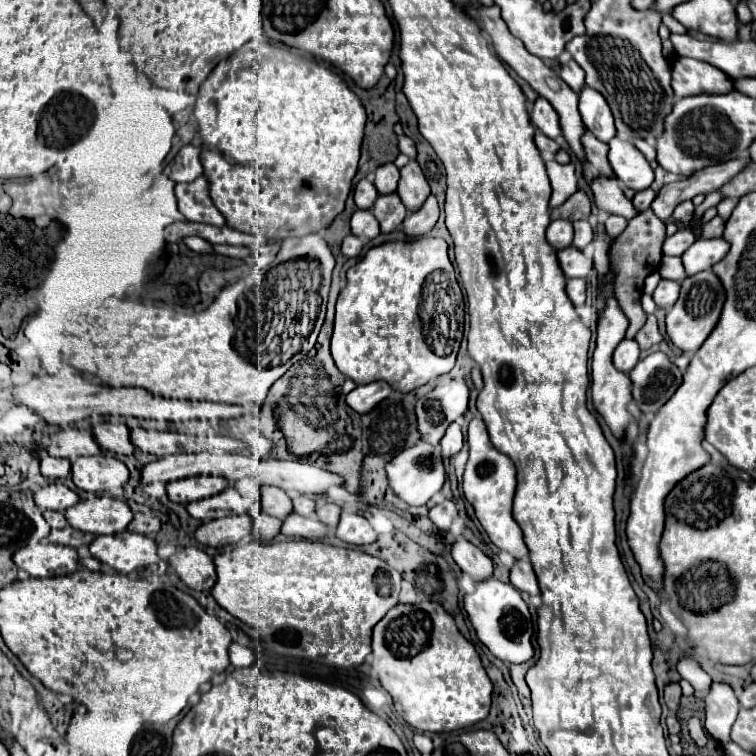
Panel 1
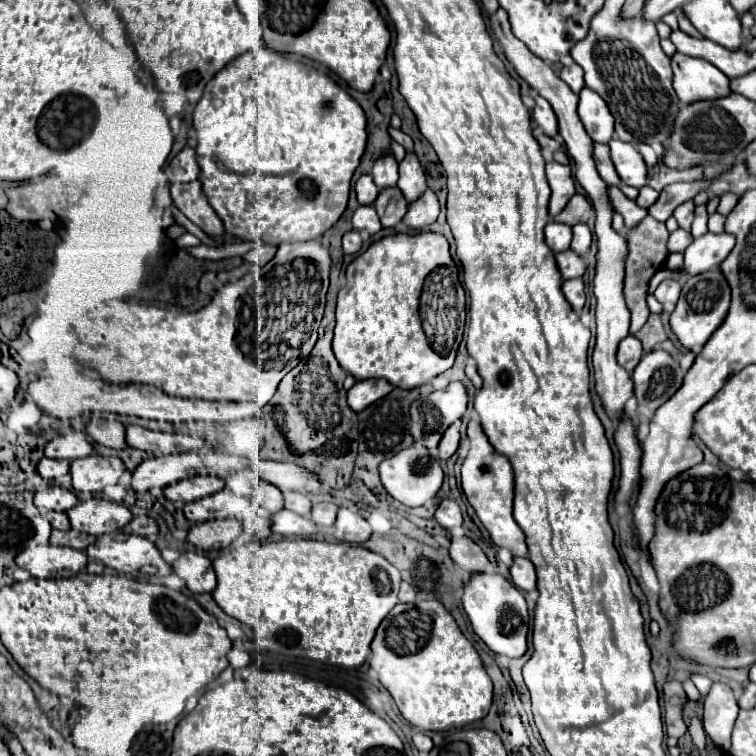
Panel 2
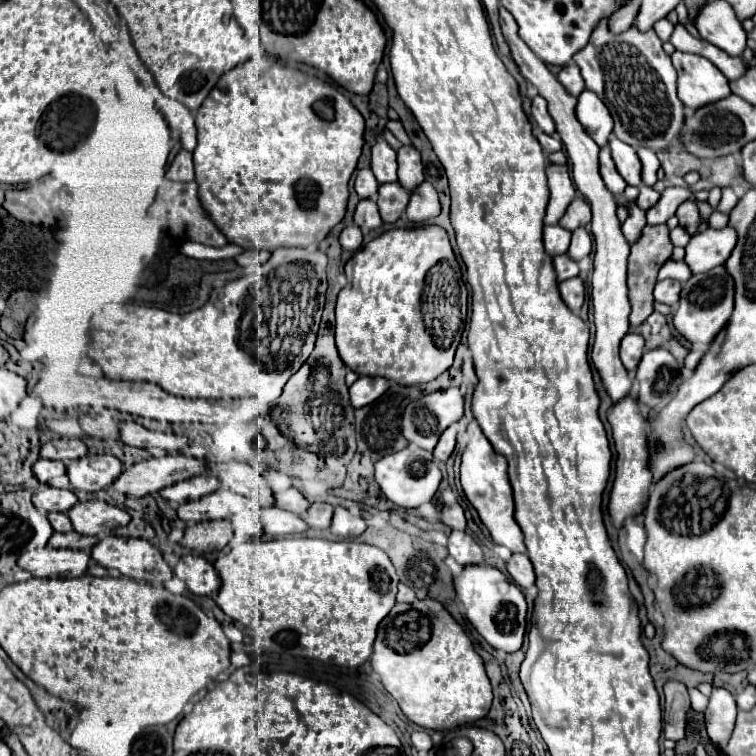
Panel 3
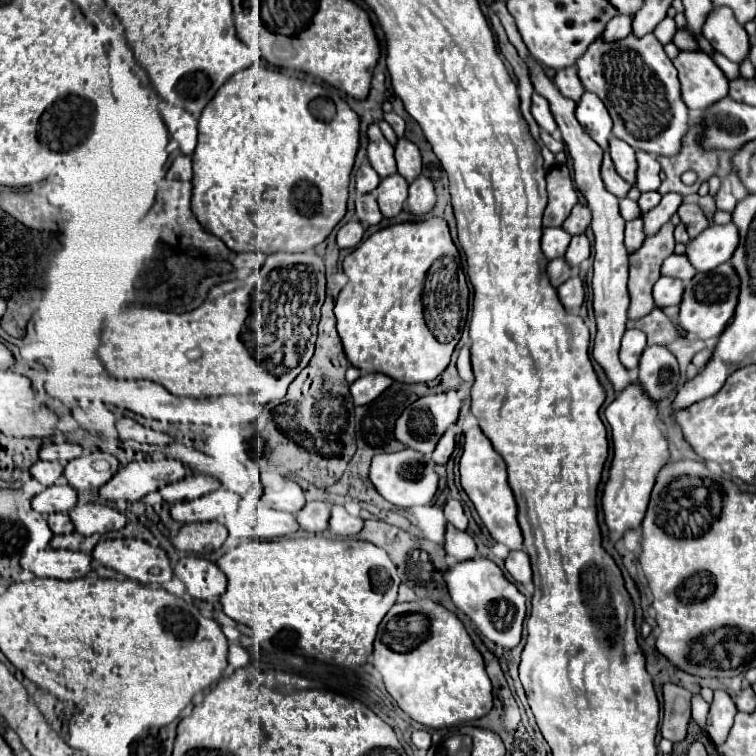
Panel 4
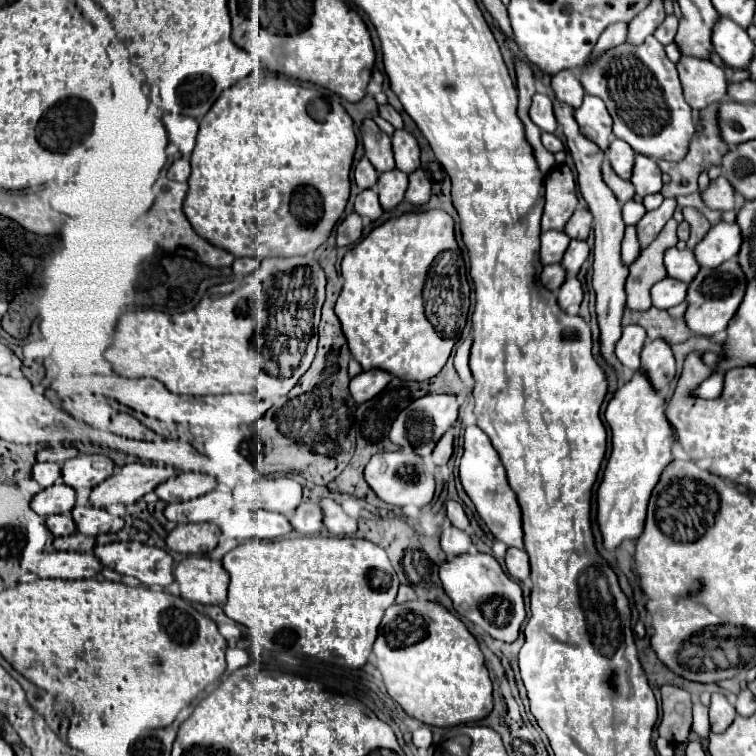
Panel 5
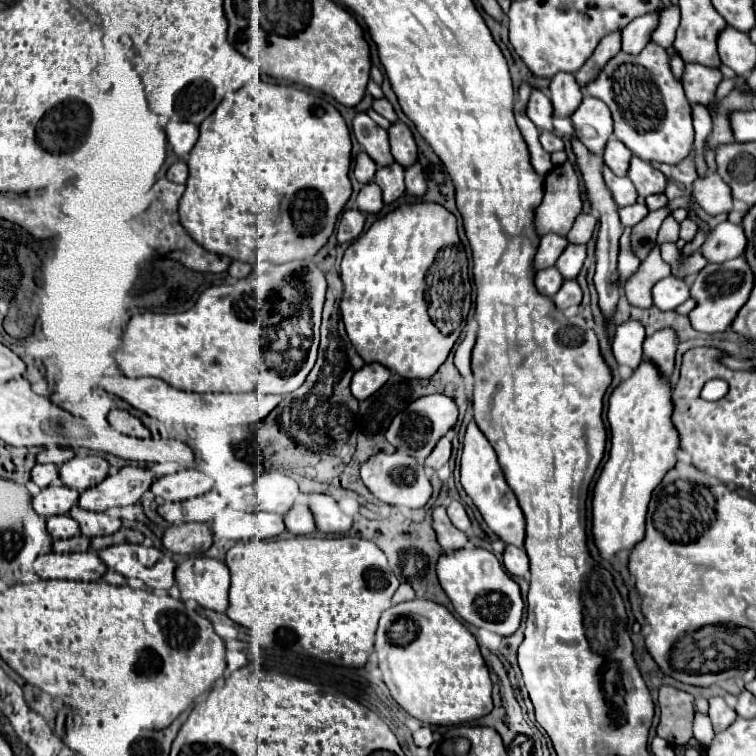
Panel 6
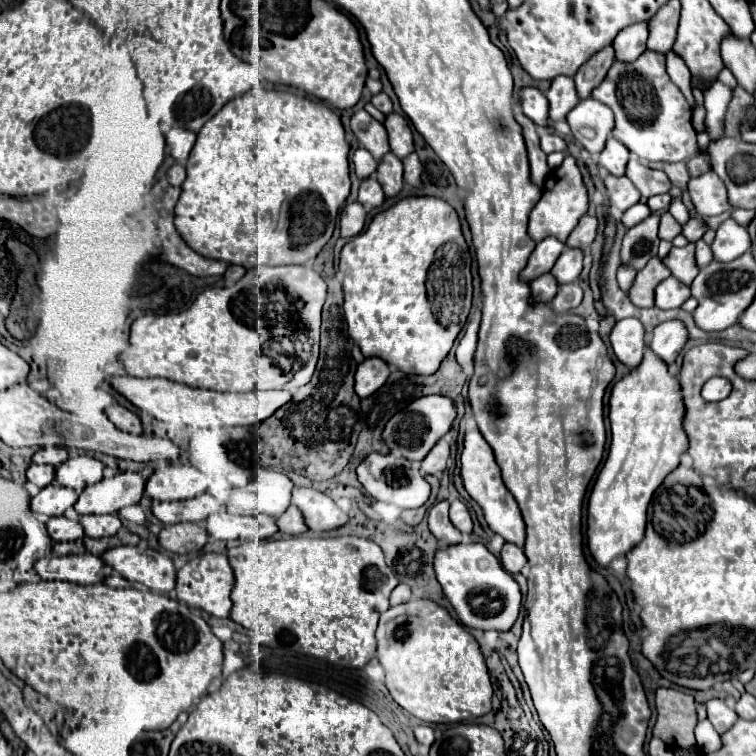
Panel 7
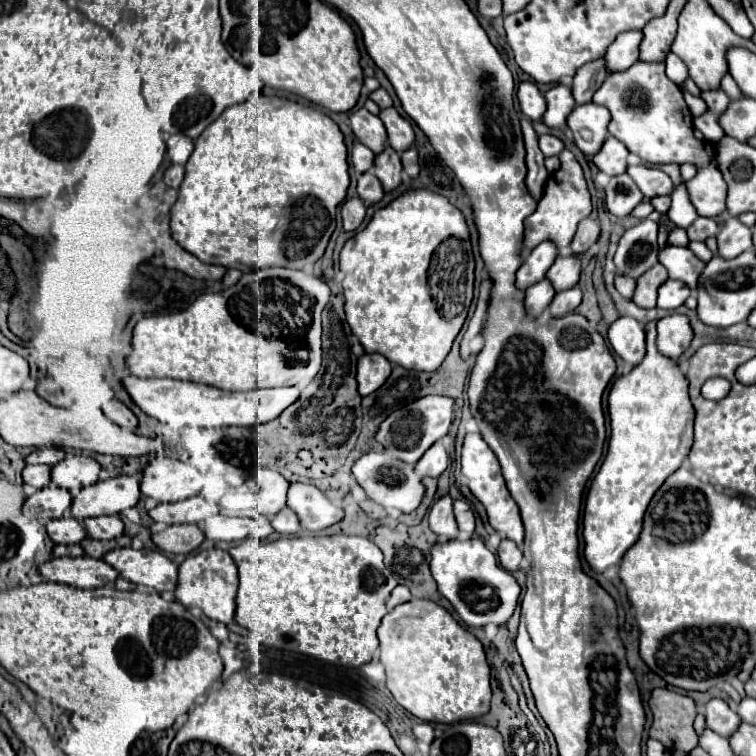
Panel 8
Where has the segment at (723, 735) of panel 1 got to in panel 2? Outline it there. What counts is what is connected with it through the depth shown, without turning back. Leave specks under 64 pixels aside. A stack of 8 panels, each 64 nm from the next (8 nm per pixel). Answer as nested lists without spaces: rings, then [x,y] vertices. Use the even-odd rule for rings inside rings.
[[[714,682],[704,698],[704,730],[720,748],[730,748],[730,734],[738,716],[738,704],[732,688],[722,682]]]

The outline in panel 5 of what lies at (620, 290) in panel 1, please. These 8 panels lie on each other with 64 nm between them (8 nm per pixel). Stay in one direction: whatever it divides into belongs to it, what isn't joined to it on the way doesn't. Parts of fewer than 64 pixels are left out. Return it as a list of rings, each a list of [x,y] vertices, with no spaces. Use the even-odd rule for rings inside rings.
[[[672,218],[666,222],[662,228],[660,236],[646,246],[640,256],[630,264],[630,276],[626,280],[626,294],[628,294],[628,308],[634,312],[644,312],[652,306],[650,300],[650,288],[666,278],[666,268],[664,268],[664,252],[672,248],[678,238],[676,238],[676,226],[678,222]]]

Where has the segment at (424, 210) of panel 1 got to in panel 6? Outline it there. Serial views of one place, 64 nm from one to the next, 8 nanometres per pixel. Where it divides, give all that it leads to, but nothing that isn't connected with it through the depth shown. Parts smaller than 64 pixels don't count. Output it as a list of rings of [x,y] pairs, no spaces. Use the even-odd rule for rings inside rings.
[[[418,162],[414,166],[410,166],[410,168],[406,168],[406,190],[412,196],[424,196],[426,190],[428,190],[422,166]]]

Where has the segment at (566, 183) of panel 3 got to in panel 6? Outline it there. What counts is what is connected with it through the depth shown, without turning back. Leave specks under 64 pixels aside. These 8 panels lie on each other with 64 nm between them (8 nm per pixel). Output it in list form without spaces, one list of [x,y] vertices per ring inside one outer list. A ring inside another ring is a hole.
[[[566,160],[564,164],[554,166],[544,178],[544,200],[536,214],[538,234],[544,236],[554,232],[566,236],[580,210],[580,180],[572,164]]]

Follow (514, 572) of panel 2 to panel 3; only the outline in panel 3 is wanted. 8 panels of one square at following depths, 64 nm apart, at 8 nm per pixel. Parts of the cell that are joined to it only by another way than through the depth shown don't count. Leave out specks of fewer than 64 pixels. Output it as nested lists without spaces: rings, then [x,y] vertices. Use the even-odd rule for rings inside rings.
[[[512,554],[510,562],[508,562],[508,572],[520,588],[534,586],[534,568],[526,554]]]

